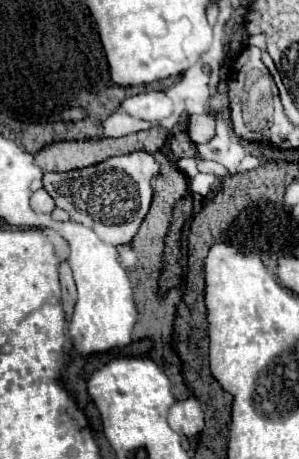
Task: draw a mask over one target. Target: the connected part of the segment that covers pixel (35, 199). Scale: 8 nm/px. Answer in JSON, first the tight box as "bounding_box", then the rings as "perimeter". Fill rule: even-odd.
{"bounding_box":[31,188,55,214],"perimeter":[[[41,188],[41,190],[33,192],[33,196],[31,196],[31,208],[33,208],[35,212],[51,214],[51,210],[55,208],[55,202],[53,202],[53,198],[49,196],[49,192],[47,192],[45,188]]]}

